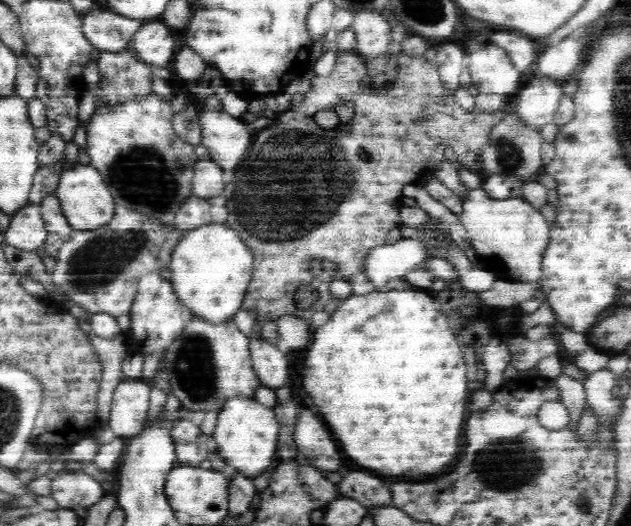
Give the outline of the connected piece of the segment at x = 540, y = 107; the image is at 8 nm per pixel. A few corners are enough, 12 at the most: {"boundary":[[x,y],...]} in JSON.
{"boundary":[[535,79],[512,97],[513,113],[535,130],[553,124],[565,94]]}

